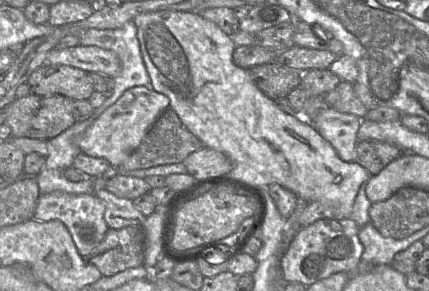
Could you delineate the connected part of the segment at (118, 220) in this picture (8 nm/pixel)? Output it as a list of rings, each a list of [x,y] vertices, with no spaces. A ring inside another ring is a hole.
[[[106,189],[94,193],[104,205],[104,219],[109,228],[121,229],[127,226],[142,228],[146,216],[137,210],[132,200],[118,198]]]

